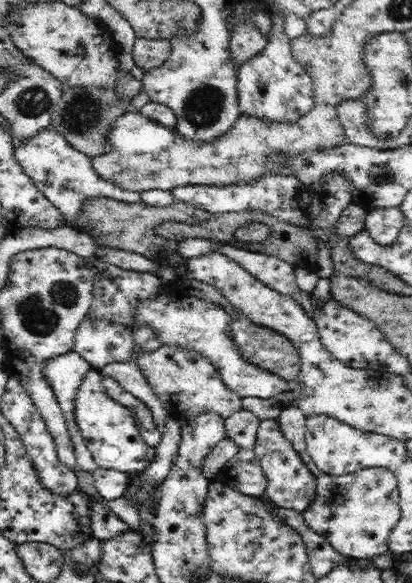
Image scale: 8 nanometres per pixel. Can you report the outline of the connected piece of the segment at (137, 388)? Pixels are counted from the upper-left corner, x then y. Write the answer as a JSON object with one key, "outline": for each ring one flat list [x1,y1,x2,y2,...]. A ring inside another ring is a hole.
{"outline":[[134,358,129,362,124,360,111,361,99,371,105,376,108,374,108,376,114,378,127,392,144,401,152,412,155,424,160,430,163,429,163,424,165,424,165,420,167,420,167,416,171,415,171,412,165,408,161,399,153,392,143,371,136,365]]}

